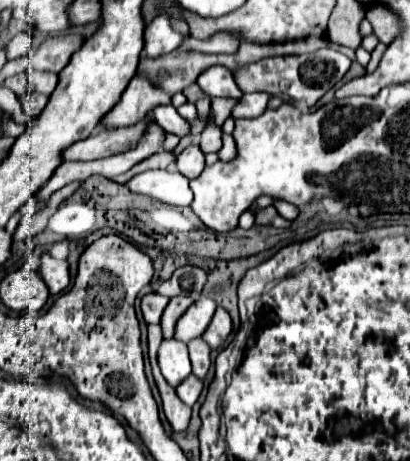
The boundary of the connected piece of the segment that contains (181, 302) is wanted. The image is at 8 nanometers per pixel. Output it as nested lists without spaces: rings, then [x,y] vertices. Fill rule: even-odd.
[[[172,297],[168,307],[164,309],[164,315],[162,315],[162,331],[164,331],[164,339],[172,339],[174,337],[174,329],[176,329],[176,323],[178,319],[186,313],[186,309],[192,305],[192,297]]]

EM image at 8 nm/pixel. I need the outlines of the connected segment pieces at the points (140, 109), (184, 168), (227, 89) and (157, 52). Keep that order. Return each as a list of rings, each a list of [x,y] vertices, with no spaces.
[[[136,73],[126,91],[122,93],[122,99],[114,105],[114,109],[102,119],[102,125],[106,121],[114,121],[118,127],[134,125],[138,119],[146,117],[154,107],[168,105],[170,95],[158,87],[154,87],[142,73]]]
[[[190,145],[190,147],[186,147],[186,149],[178,155],[176,167],[178,167],[178,171],[180,171],[184,177],[196,179],[196,177],[202,173],[202,169],[204,169],[204,153],[200,151],[200,147]]]
[[[214,65],[214,67],[206,69],[198,77],[196,83],[210,97],[232,97],[232,99],[240,99],[242,97],[242,91],[234,83],[232,71],[228,67],[222,67],[222,65]]]
[[[156,17],[144,29],[144,55],[146,57],[162,57],[176,51],[182,41],[186,39],[184,33],[174,29],[168,17]]]

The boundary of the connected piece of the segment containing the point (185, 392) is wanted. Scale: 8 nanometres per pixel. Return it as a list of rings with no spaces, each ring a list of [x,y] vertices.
[[[190,375],[182,385],[178,385],[176,393],[178,393],[178,397],[180,397],[186,405],[192,407],[192,405],[198,401],[200,393],[202,393],[202,381],[198,381],[198,377]]]

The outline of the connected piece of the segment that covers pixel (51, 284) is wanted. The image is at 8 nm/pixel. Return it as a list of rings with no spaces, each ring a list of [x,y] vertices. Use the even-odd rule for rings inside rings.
[[[42,255],[42,277],[52,295],[60,295],[70,285],[68,261],[54,259],[50,255]]]

